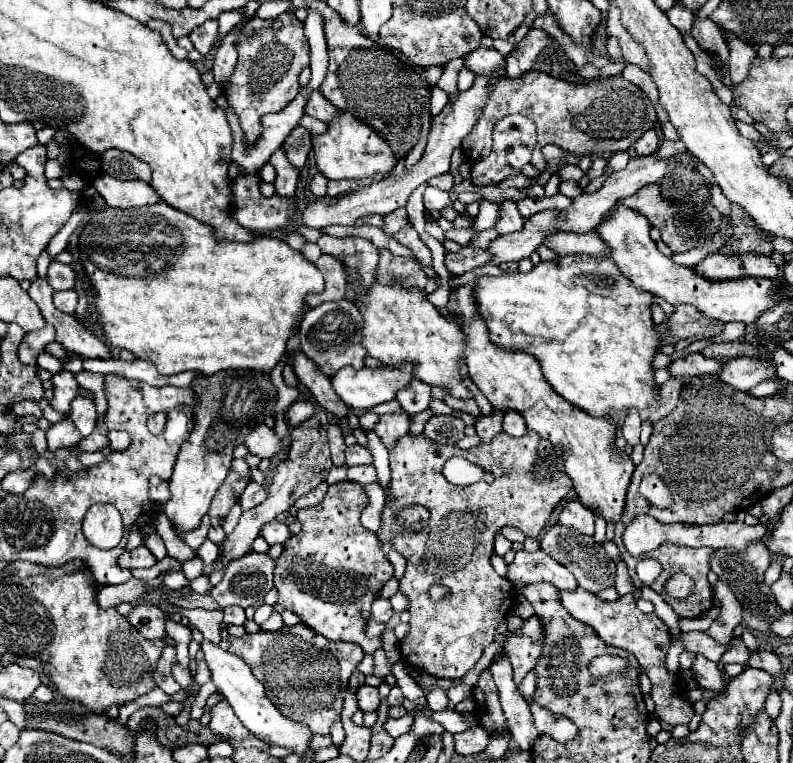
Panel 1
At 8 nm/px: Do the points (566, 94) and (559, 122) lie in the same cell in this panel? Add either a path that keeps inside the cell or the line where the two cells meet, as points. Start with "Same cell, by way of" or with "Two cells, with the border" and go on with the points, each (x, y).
Same cell, by way of (562, 108)

